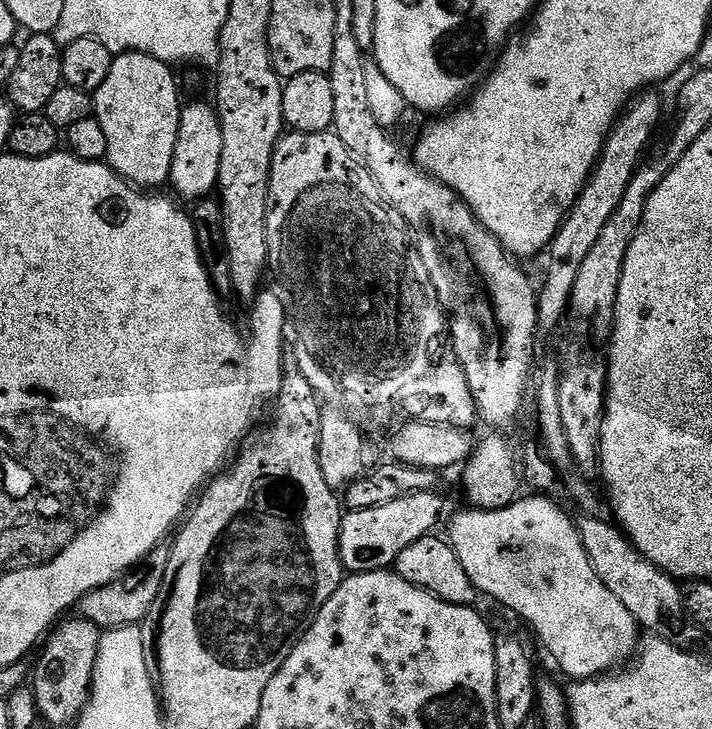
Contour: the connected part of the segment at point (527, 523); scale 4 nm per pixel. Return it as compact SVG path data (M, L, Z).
M532 494L528 504L513 502L507 508L460 512L453 518L446 536L451 543L454 554L458 554L458 562L462 562L462 570L466 570L466 578L470 578L470 582L474 582L476 591L481 597L489 596L490 599L497 600L502 607L509 608L514 615L521 616L532 627L533 634L540 639L541 646L552 655L553 662L569 676L567 678L569 681L594 680L601 674L608 674L619 669L637 651L636 632L638 633L638 625L630 614L630 610L626 610L626 606L622 606L622 602L618 602L618 598L614 598L614 594L610 594L610 590L606 590L606 586L602 586L602 578L598 578L598 574L594 574L594 566L590 566L590 558L582 546L580 531L574 522L572 524L571 520L552 501L543 500L540 496L543 495Z

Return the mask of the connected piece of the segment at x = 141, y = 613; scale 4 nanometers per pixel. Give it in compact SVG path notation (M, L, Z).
M161 546L153 550L135 570L119 580L112 580L106 586L95 588L88 592L78 605L79 619L92 622L101 630L109 628L134 628L143 625L145 618L150 614L154 602L158 602L160 591L166 578L168 565L167 547Z

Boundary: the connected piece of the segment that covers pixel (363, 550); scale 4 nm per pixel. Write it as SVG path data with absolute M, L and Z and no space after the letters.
M439 491L419 492L386 502L386 506L349 511L340 522L340 560L345 569L352 574L391 569L406 546L414 546L414 542L437 531L436 523L444 512L440 495Z

